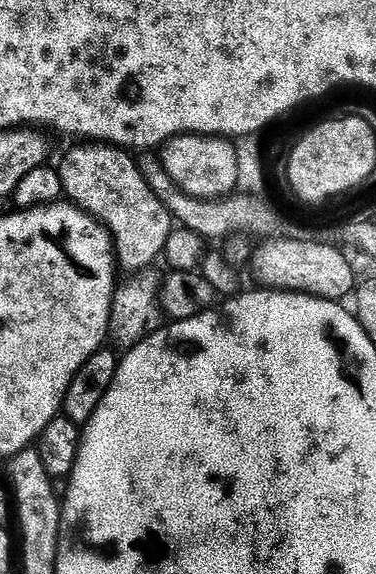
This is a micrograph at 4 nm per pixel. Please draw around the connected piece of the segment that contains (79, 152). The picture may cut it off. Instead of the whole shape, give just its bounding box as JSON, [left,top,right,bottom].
[56,141,175,272]

